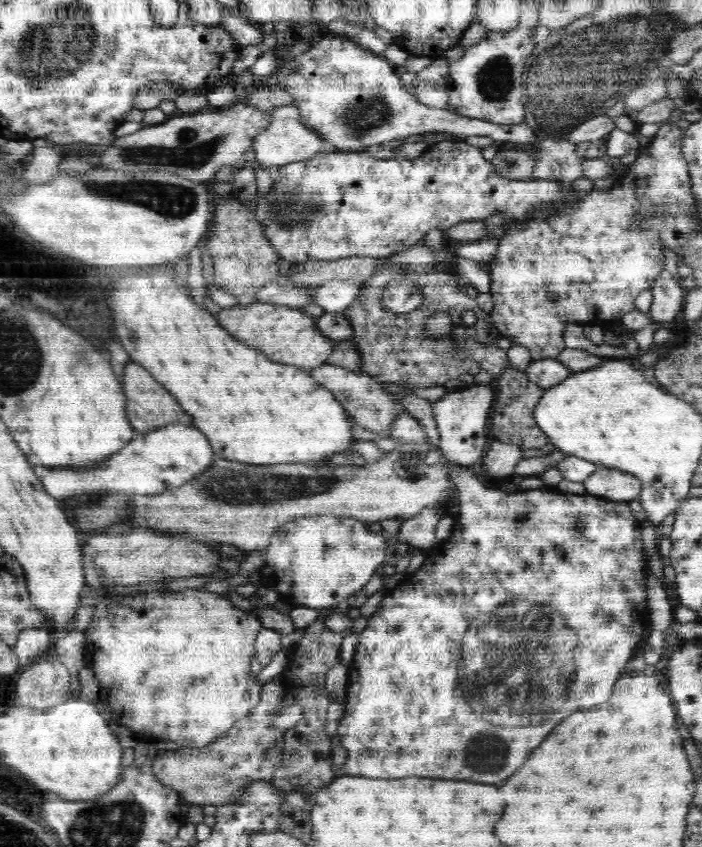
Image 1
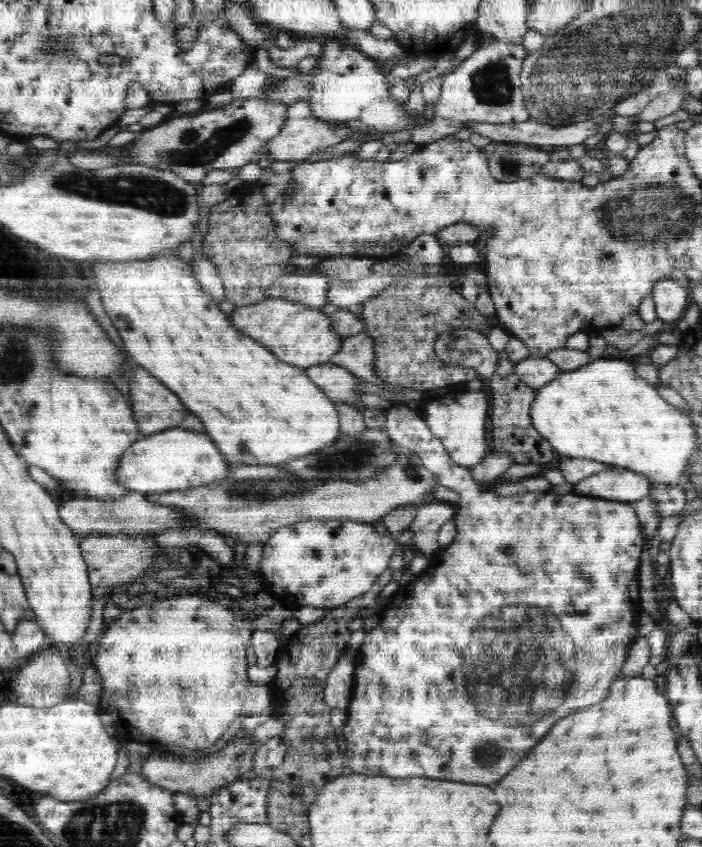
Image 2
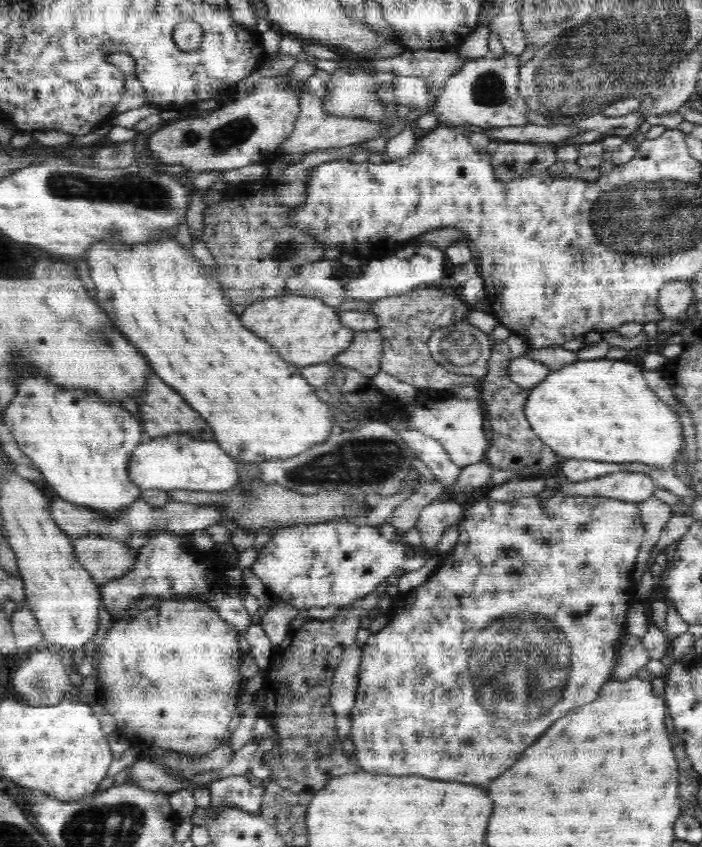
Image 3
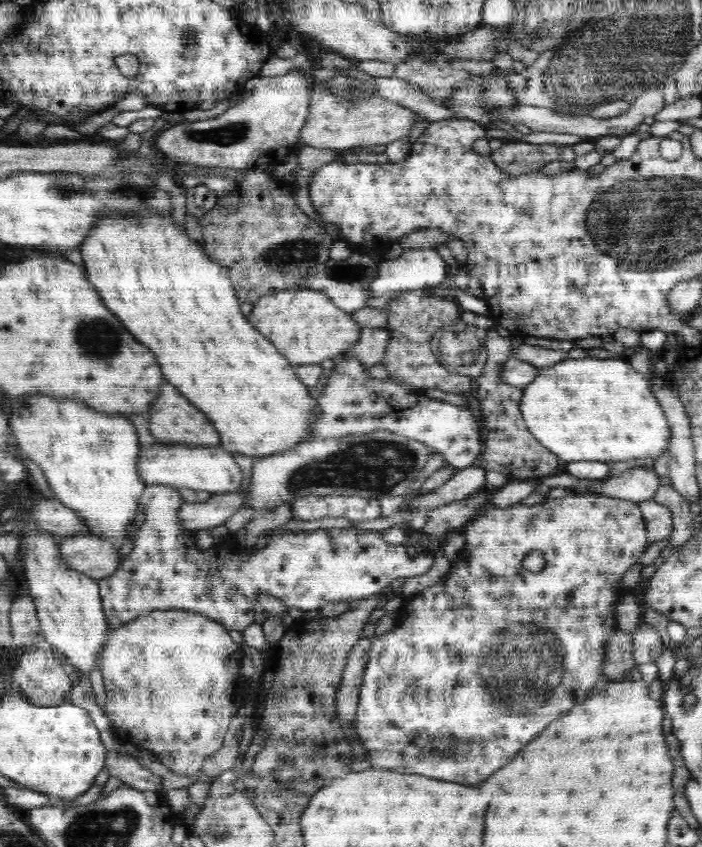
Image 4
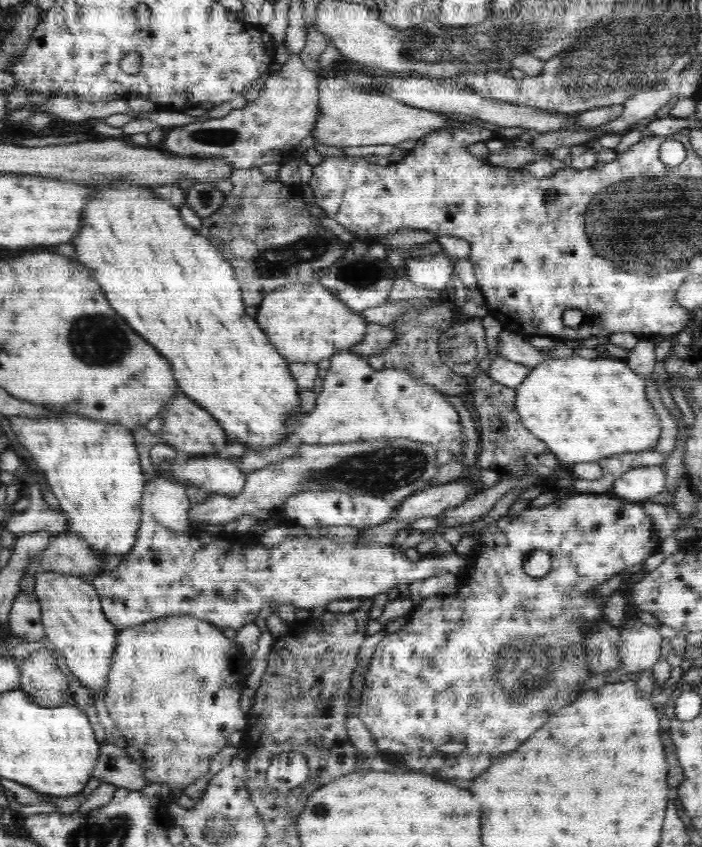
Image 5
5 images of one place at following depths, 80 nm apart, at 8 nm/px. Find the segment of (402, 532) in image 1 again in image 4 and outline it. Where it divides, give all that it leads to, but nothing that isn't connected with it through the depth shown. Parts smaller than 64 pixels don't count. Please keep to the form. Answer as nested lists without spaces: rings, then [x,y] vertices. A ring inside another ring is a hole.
[[[480,493],[475,498],[469,497],[434,508],[432,512],[425,514],[427,523],[421,530],[424,538],[443,539],[448,533],[459,530],[460,526],[464,526],[464,522],[468,522],[468,519],[472,518],[472,514],[476,514],[476,510],[480,510],[482,506],[488,506],[490,500],[491,495]]]

